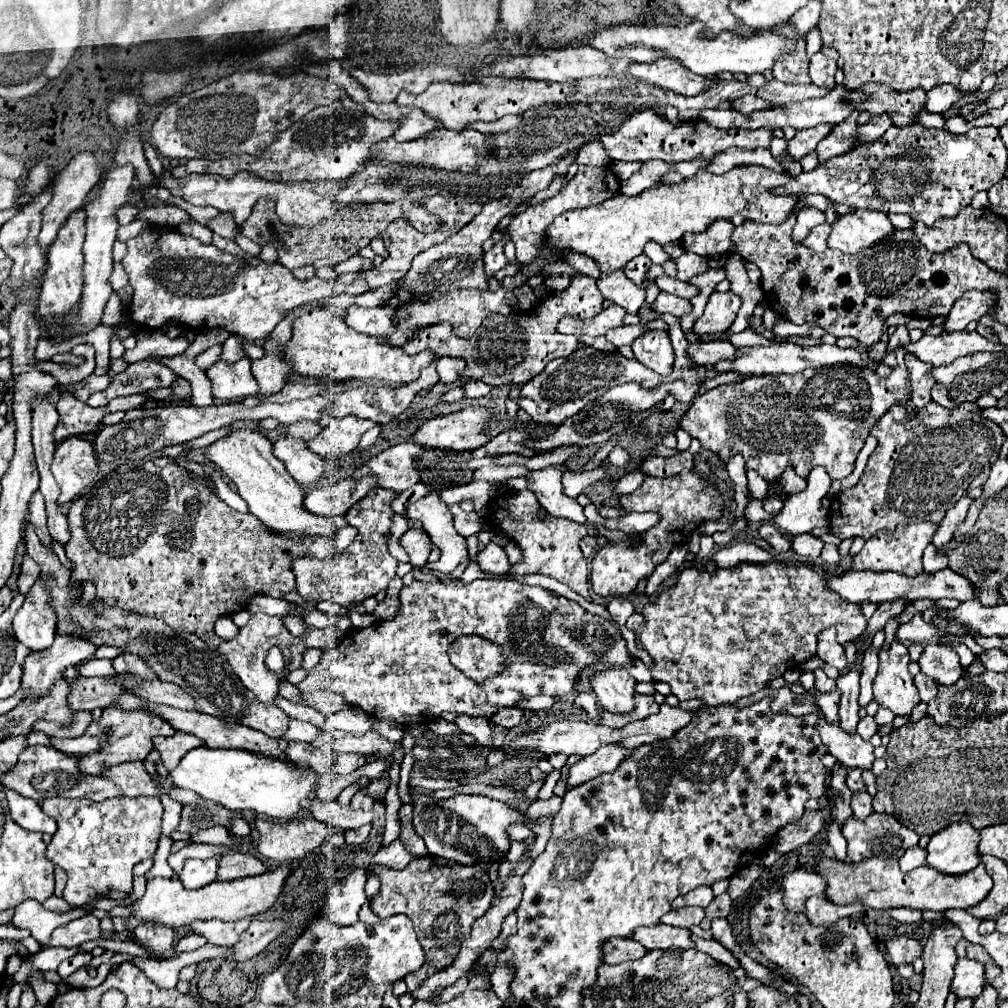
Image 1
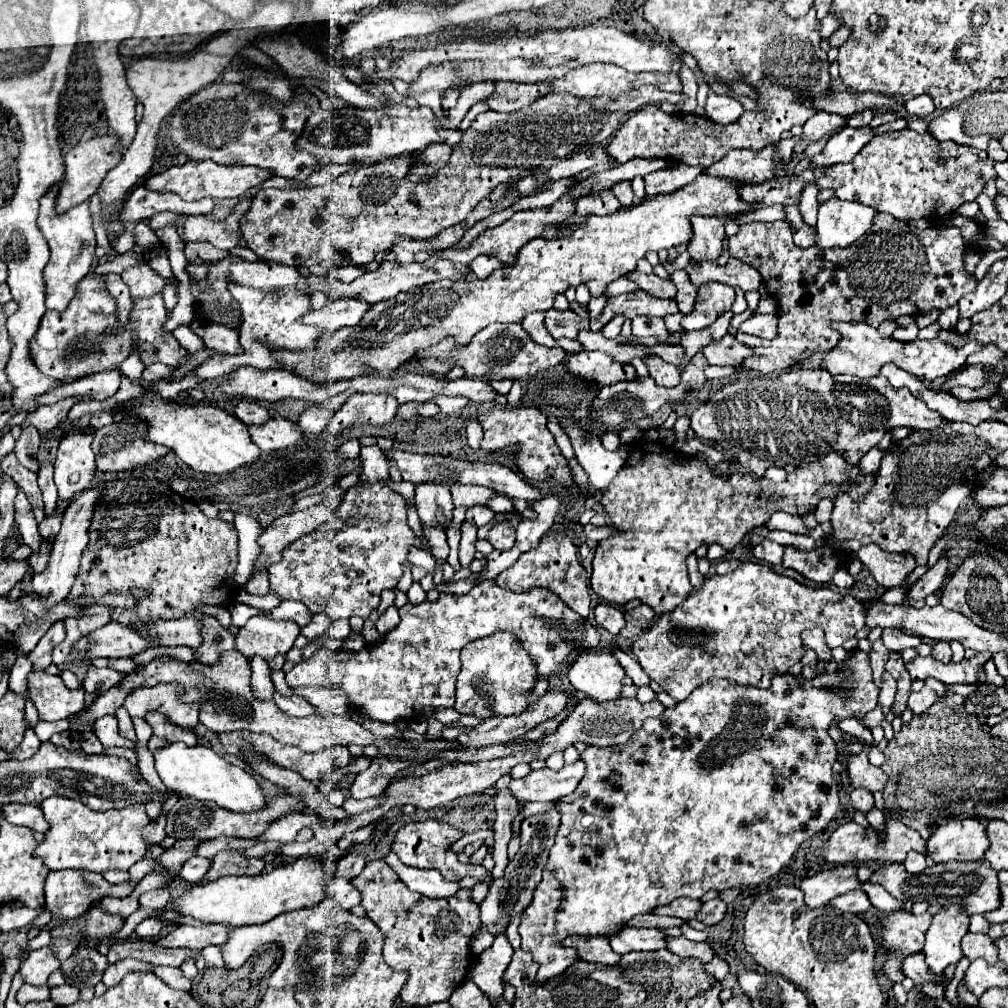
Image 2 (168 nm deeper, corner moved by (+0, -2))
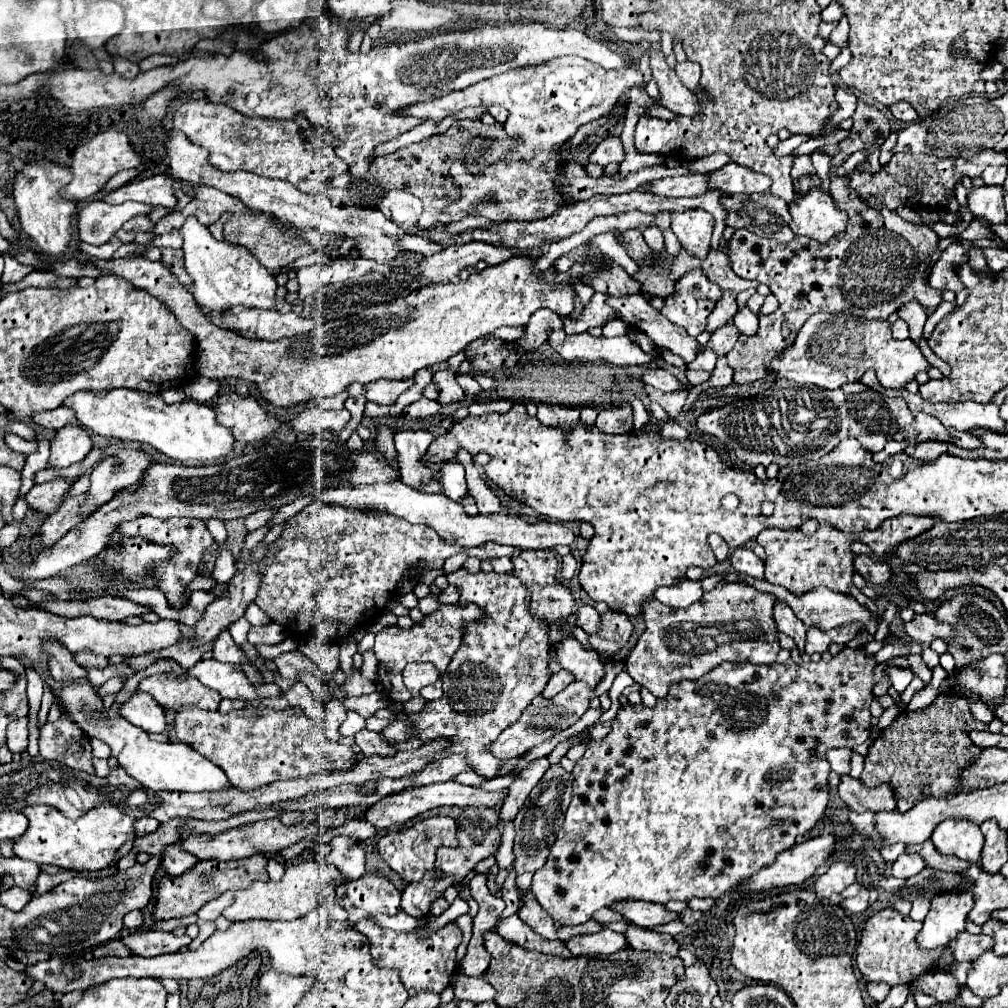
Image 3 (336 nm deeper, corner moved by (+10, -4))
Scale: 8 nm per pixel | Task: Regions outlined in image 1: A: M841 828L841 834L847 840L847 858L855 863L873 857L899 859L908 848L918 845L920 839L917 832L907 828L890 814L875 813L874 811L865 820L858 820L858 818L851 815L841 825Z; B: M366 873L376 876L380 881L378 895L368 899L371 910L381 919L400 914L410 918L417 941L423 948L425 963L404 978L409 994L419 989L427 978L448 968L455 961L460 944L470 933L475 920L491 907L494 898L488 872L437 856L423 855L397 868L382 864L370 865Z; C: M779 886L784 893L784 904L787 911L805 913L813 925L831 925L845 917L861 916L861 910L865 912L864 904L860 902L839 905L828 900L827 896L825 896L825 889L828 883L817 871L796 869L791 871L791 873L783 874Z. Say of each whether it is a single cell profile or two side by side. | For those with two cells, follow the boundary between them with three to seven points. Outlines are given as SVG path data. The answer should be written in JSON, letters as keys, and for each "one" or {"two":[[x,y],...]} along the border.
{"A":"one","B":"one","C":{"two":[[824,893],[813,895],[805,903],[805,912]]}}

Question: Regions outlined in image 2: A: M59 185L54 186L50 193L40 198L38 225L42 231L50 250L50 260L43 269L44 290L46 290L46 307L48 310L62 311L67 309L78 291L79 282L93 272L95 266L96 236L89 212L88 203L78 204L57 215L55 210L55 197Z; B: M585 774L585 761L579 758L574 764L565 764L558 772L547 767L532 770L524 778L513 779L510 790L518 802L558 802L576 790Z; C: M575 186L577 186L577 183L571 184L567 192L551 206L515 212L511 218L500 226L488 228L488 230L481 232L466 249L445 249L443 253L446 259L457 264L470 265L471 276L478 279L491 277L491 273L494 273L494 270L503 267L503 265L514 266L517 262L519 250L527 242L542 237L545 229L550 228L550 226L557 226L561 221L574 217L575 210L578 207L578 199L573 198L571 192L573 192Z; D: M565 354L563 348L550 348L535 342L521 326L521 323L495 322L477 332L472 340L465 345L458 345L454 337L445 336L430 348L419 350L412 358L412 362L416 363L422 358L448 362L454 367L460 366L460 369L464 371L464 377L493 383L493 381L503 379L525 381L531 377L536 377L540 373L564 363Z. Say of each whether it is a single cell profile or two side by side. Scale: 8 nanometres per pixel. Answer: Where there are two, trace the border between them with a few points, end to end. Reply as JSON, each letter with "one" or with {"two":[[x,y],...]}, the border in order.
{"A":"one","B":"one","C":{"two":[[469,264],[480,254],[494,256],[504,264]]},"D":"one"}

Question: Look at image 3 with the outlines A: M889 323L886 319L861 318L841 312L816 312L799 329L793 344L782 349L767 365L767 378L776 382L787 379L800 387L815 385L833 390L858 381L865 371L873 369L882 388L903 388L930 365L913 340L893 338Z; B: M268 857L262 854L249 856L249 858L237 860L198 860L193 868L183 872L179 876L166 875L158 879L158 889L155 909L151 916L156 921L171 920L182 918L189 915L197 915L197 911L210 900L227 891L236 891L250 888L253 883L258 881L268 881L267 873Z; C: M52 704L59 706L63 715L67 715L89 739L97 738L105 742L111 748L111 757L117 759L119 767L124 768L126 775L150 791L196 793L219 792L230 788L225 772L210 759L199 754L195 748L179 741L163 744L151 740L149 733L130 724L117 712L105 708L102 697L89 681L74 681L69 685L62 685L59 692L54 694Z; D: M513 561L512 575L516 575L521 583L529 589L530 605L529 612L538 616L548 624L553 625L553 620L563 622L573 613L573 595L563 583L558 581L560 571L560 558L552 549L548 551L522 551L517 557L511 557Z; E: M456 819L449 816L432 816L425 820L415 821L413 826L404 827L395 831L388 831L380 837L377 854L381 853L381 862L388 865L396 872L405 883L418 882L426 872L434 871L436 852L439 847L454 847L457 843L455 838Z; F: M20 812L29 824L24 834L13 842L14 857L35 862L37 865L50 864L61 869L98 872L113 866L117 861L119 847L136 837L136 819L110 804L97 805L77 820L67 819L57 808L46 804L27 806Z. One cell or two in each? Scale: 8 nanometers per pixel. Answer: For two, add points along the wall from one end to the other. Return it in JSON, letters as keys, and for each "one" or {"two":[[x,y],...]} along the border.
{"A":"one","B":"one","C":"one","D":"one","E":"one","F":"one"}

